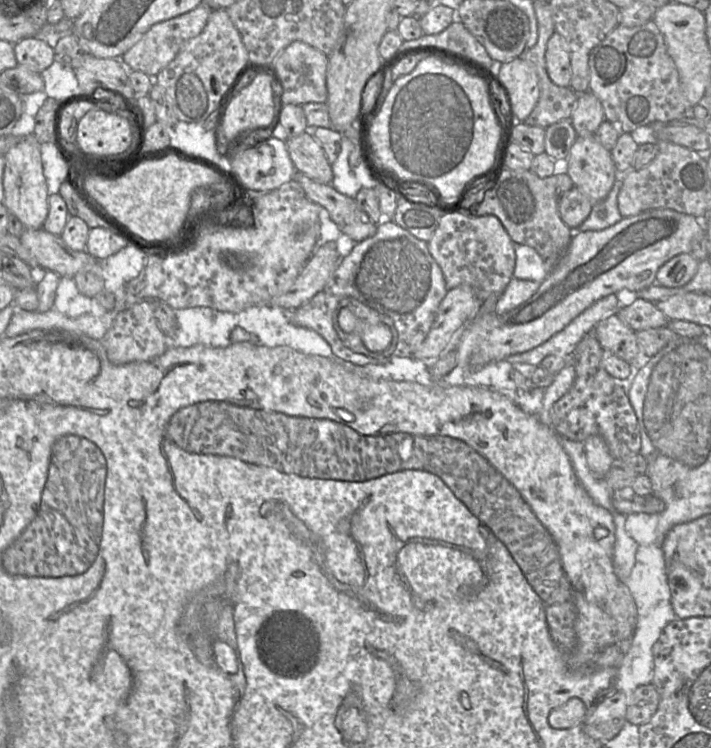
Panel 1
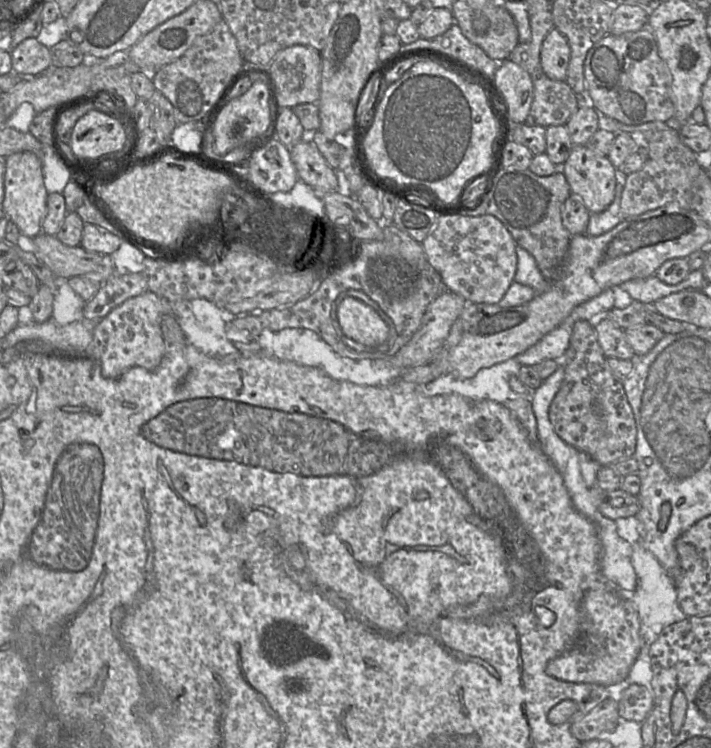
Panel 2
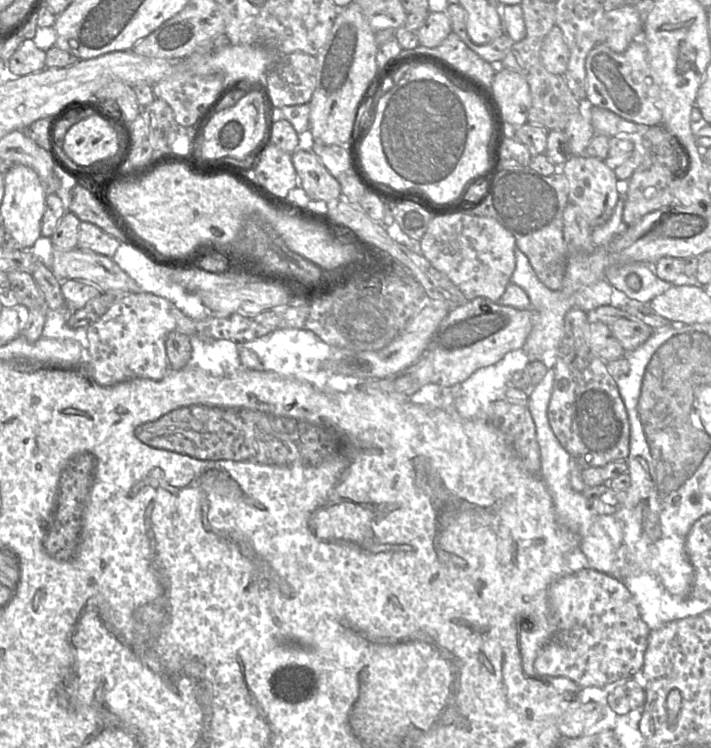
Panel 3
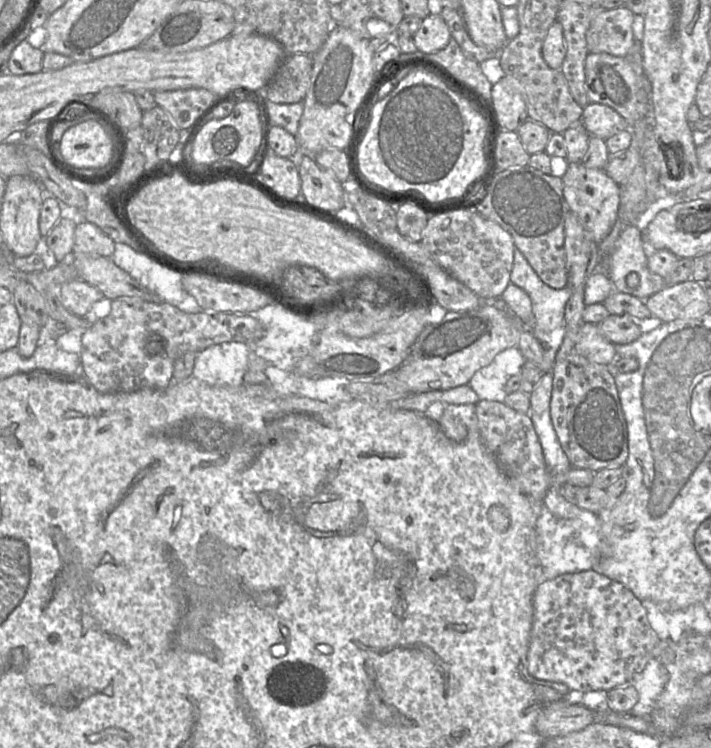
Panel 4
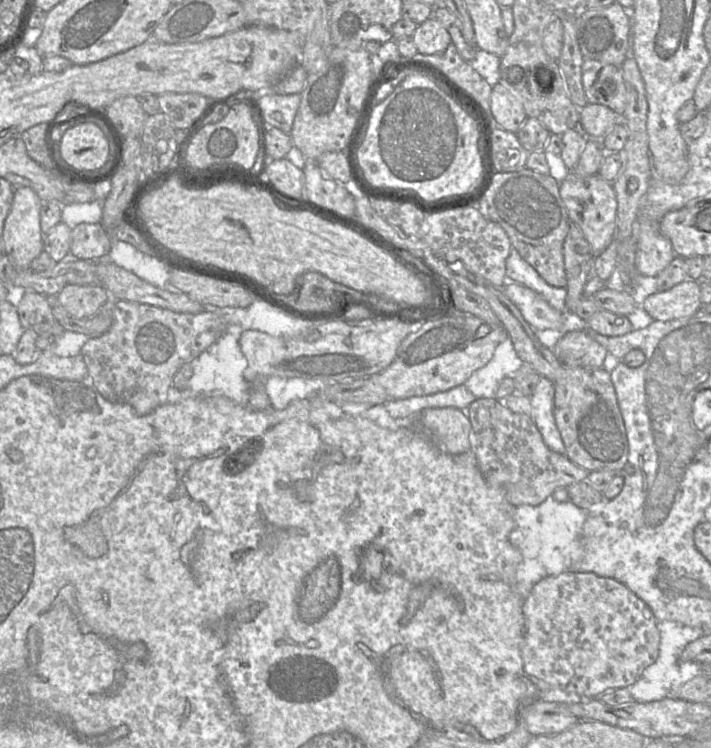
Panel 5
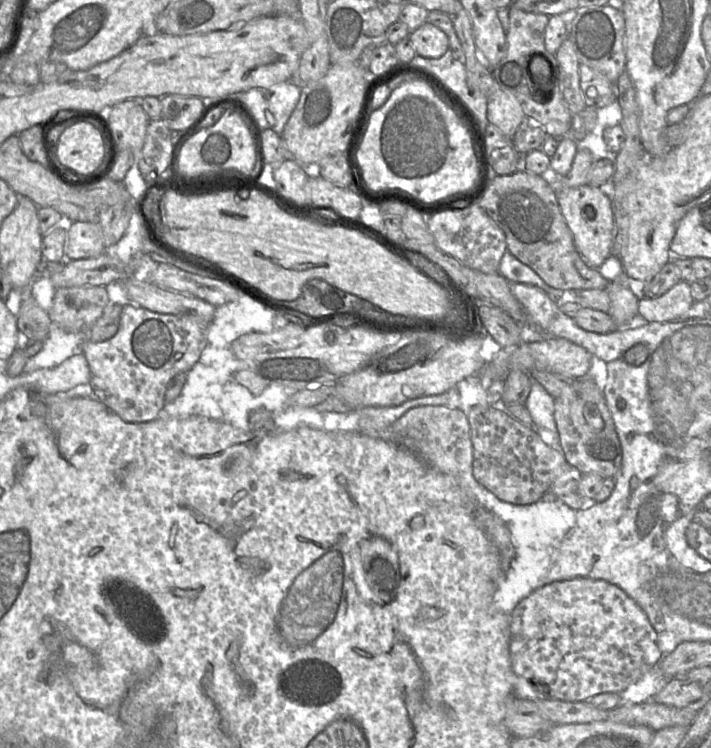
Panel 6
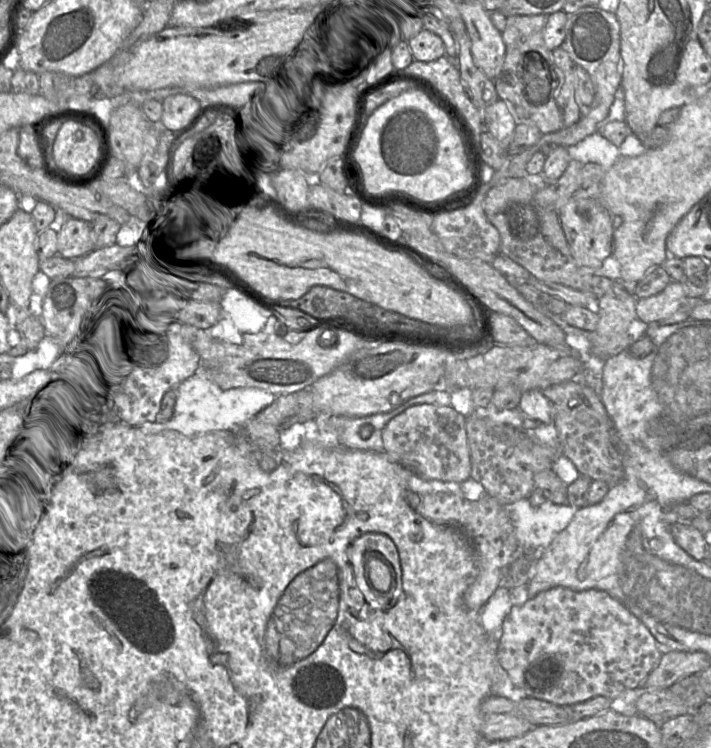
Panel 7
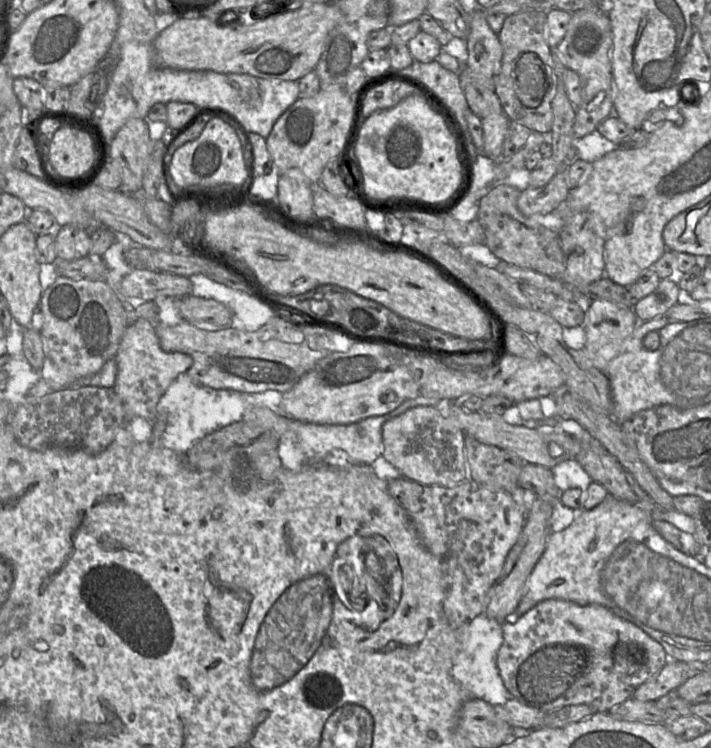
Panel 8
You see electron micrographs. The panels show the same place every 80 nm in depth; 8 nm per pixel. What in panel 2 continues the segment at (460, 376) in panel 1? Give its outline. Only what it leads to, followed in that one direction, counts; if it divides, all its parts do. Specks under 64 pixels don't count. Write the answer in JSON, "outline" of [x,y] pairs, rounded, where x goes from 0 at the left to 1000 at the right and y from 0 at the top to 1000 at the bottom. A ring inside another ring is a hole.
{"outline":[[[717,479],[686,492],[675,493],[668,503],[647,505],[639,497],[630,497],[615,507],[586,516],[586,524],[595,529],[644,527],[665,536],[692,535],[707,539],[733,529],[716,516],[719,503],[729,500],[734,488]]]}

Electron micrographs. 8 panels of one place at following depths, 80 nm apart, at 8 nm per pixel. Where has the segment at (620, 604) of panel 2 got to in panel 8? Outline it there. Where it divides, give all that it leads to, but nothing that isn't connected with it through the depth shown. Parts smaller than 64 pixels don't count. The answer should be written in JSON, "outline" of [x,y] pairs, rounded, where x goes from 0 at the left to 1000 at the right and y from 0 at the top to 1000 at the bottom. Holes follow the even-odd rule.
{"outline":[[[769,801],[734,824],[709,832],[699,893],[719,932],[745,947],[774,953],[796,944],[824,941],[838,952],[858,952],[886,933],[900,916],[924,902],[941,882],[927,858],[851,810]]]}

